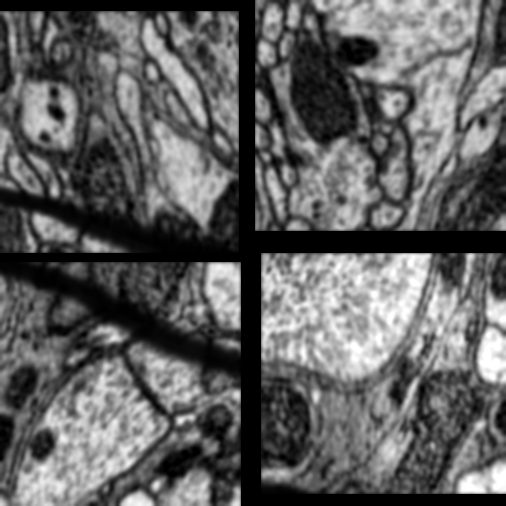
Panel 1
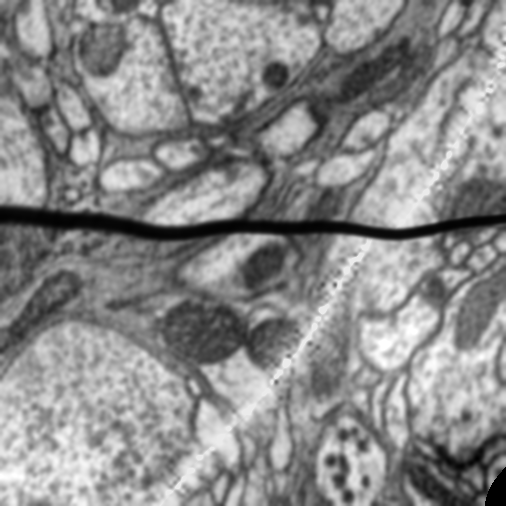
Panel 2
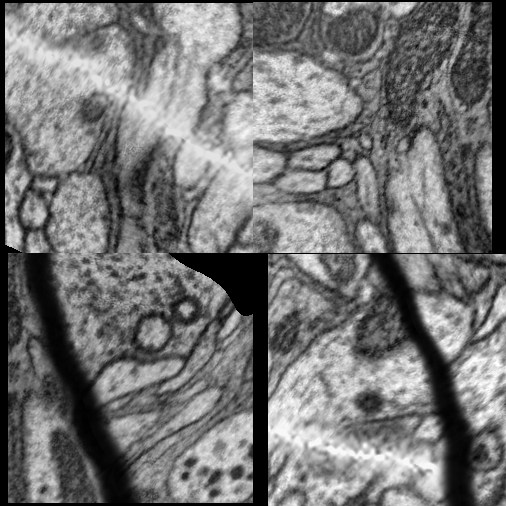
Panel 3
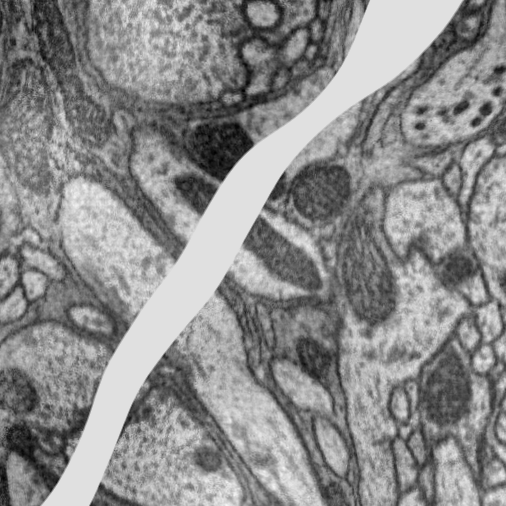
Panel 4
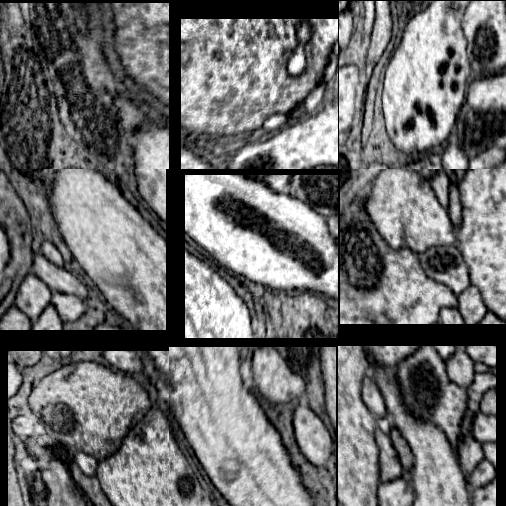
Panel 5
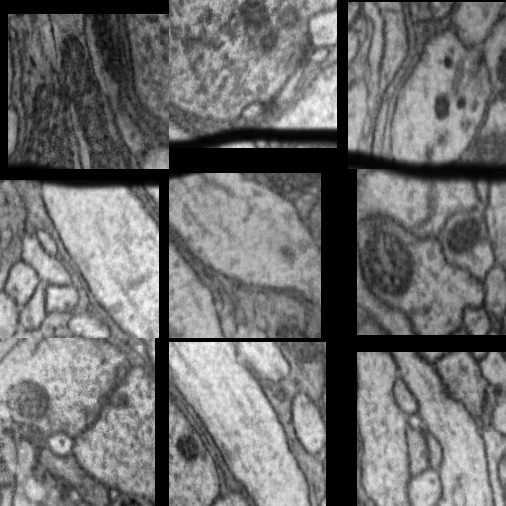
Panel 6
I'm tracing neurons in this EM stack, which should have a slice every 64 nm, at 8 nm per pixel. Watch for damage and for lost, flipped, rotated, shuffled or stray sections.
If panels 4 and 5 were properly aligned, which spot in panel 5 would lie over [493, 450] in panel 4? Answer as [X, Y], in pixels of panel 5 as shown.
[476, 449]

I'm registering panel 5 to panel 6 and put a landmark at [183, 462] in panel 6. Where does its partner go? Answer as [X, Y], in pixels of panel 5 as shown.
[182, 502]

